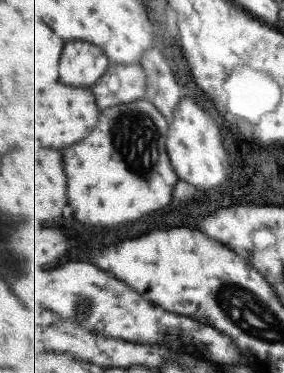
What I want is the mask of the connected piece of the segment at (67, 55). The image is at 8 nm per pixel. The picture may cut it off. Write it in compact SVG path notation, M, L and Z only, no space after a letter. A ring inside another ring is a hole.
M65 41L61 57L60 75L64 85L93 88L111 68L104 49L88 41Z

